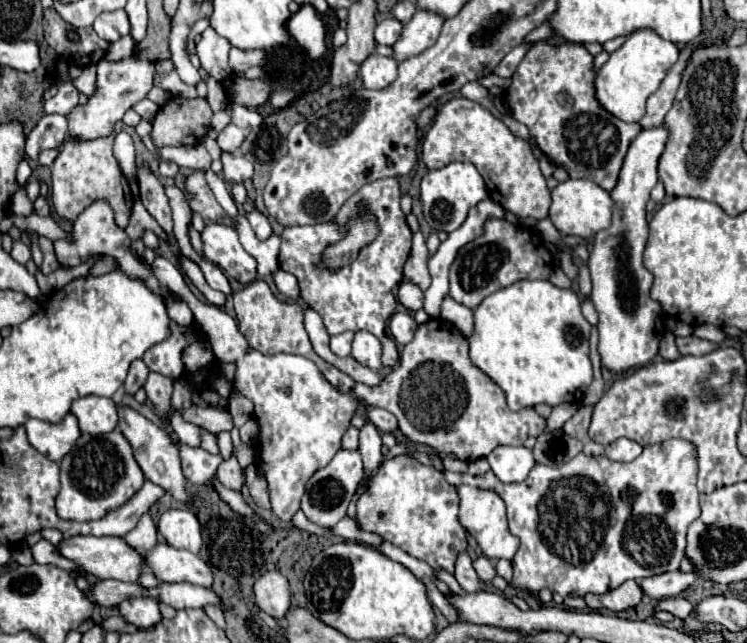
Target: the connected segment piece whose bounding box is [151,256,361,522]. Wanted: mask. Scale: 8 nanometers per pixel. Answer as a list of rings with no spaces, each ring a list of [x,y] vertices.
[[[155,256],[151,270],[161,286],[183,298],[191,308],[195,320],[201,324],[213,348],[215,358],[219,362],[235,364],[233,388],[253,402],[253,418],[261,428],[257,436],[257,454],[261,460],[259,470],[267,482],[271,510],[279,520],[291,522],[305,494],[305,482],[319,468],[327,466],[333,454],[339,450],[341,438],[351,426],[351,418],[361,408],[361,400],[351,392],[339,392],[335,386],[331,386],[309,358],[295,354],[263,356],[259,350],[247,348],[235,318],[231,318],[219,306],[197,300],[185,284],[181,270],[167,262],[163,256]]]

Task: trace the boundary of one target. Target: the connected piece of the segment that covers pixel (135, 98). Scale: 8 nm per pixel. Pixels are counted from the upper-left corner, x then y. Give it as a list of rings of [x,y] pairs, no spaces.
[[[135,56],[119,60],[119,62],[105,62],[97,64],[97,94],[89,98],[85,106],[75,106],[73,112],[67,116],[69,118],[69,136],[71,138],[81,138],[81,140],[91,140],[99,136],[107,136],[113,132],[113,126],[117,120],[123,118],[123,114],[141,102],[147,92],[153,88],[153,76],[155,76],[155,66],[153,62],[139,60]]]

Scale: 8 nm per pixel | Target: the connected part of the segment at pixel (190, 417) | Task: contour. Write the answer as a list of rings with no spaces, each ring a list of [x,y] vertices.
[[[193,404],[189,410],[183,410],[181,414],[187,422],[197,424],[197,426],[213,432],[213,434],[233,428],[233,418],[227,410],[221,412],[221,410],[215,410],[215,408],[201,408],[201,406]]]

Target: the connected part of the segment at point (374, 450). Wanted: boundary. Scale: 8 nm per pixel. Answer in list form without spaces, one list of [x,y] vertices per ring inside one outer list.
[[[369,420],[361,428],[359,452],[363,456],[363,468],[365,468],[363,482],[369,482],[373,478],[373,474],[377,472],[381,460],[383,460],[383,454],[381,454],[381,434],[379,434],[379,430]]]

